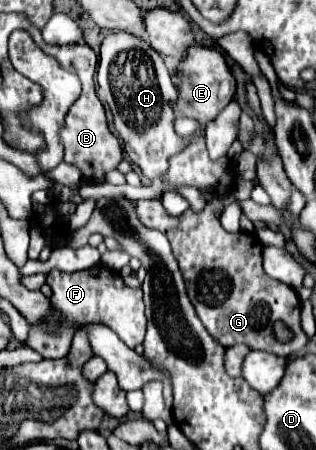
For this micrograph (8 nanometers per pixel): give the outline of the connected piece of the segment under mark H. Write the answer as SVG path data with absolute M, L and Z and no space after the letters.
M110 33L100 45L96 81L100 93L110 105L128 161L138 165L150 181L160 179L160 175L168 169L168 159L182 151L190 141L190 137L178 137L174 133L174 111L168 101L178 93L170 71L166 69L164 57L138 35Z

